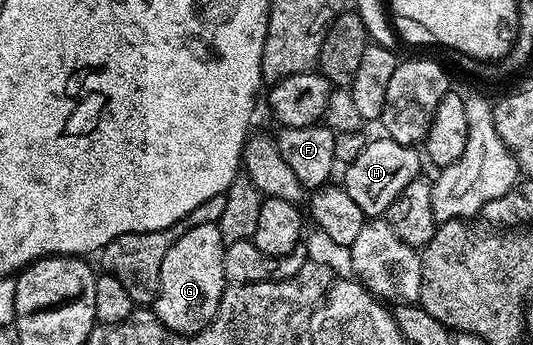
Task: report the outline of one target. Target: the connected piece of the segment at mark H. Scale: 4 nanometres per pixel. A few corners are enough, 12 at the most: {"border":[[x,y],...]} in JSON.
{"border":[[387,136],[343,167],[366,216],[387,215],[422,174],[422,154]]}

